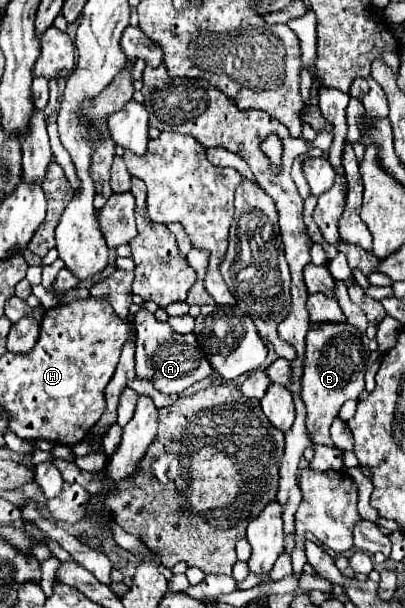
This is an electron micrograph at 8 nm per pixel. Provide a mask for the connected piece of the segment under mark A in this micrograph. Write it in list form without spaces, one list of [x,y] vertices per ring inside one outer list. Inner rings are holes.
[[[140,311],[134,315],[136,327],[136,375],[150,379],[160,393],[182,393],[196,381],[212,373],[210,363],[206,361],[194,333],[180,335],[170,329],[168,323],[160,323],[150,311]]]

